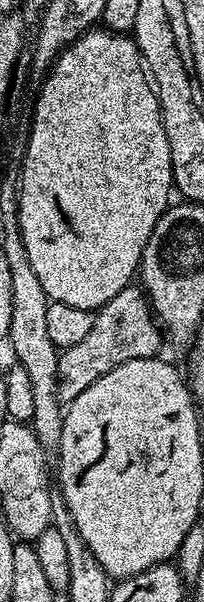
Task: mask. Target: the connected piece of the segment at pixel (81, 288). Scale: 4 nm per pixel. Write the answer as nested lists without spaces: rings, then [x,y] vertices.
[[[88,30],[82,36],[78,36],[55,59],[51,71],[40,83],[44,84],[39,88],[39,97],[35,100],[35,113],[31,116],[31,133],[27,136],[27,149],[23,152],[23,169],[17,172],[19,225],[25,242],[25,254],[29,254],[33,274],[37,274],[41,281],[48,301],[65,306],[78,306],[81,310],[97,310],[105,306],[109,298],[116,296],[121,289],[128,287],[136,279],[143,251],[149,242],[149,234],[153,234],[153,226],[157,226],[161,214],[167,211],[173,200],[169,138],[165,134],[159,97],[149,79],[143,57],[139,55],[139,47],[130,35],[108,30],[95,31]]]

